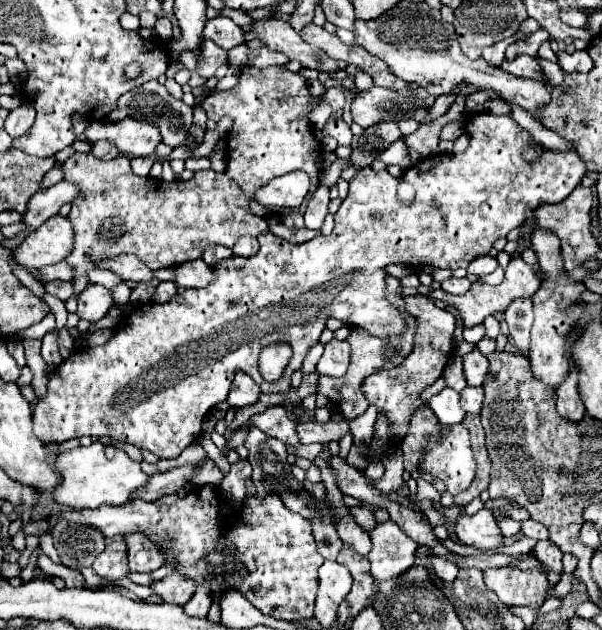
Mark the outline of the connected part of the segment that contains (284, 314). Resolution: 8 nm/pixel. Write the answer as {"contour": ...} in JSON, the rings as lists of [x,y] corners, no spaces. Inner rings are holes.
{"contour":[[[480,113],[480,115],[474,115],[468,125],[466,125],[466,131],[470,135],[470,147],[460,153],[460,155],[434,155],[434,157],[428,157],[428,159],[422,159],[420,163],[408,167],[404,171],[404,175],[398,179],[398,177],[392,177],[386,169],[384,171],[374,171],[372,167],[366,167],[366,169],[360,169],[356,173],[356,177],[350,181],[350,193],[348,197],[344,199],[344,203],[340,205],[338,213],[336,213],[336,227],[334,231],[326,237],[326,235],[320,235],[312,241],[306,241],[306,243],[288,243],[284,241],[282,237],[276,237],[274,233],[270,231],[264,231],[262,235],[258,235],[258,241],[260,241],[260,249],[256,255],[252,257],[238,257],[238,255],[232,255],[230,259],[222,259],[220,263],[212,265],[212,275],[214,279],[210,281],[208,287],[202,287],[202,289],[186,289],[182,295],[174,295],[170,301],[166,303],[154,303],[154,301],[148,301],[148,303],[138,303],[138,305],[132,305],[134,309],[138,311],[132,311],[132,313],[126,313],[120,323],[118,323],[118,331],[114,333],[114,337],[100,345],[100,347],[84,347],[80,349],[76,355],[72,355],[64,365],[58,367],[58,371],[54,373],[54,377],[50,379],[48,383],[48,395],[38,399],[36,407],[34,407],[34,433],[36,437],[42,441],[42,443],[62,443],[62,441],[68,441],[68,439],[74,439],[74,437],[84,437],[84,435],[90,435],[90,437],[112,437],[116,441],[122,441],[122,443],[132,443],[140,449],[148,449],[152,451],[154,455],[158,455],[160,459],[176,459],[192,441],[198,439],[198,435],[202,433],[202,421],[206,417],[206,413],[220,401],[226,401],[228,397],[228,391],[232,387],[232,381],[234,381],[234,375],[238,371],[250,375],[264,393],[288,393],[290,391],[290,375],[296,371],[296,369],[302,369],[302,363],[304,363],[304,357],[308,353],[308,349],[312,345],[318,343],[320,339],[320,333],[322,329],[326,327],[326,321],[330,317],[336,317],[340,321],[348,321],[348,325],[352,327],[362,327],[366,329],[368,333],[372,333],[374,337],[394,337],[394,335],[400,335],[406,327],[404,323],[404,317],[402,313],[390,303],[386,301],[384,297],[384,267],[388,263],[402,263],[402,265],[410,265],[410,267],[424,267],[424,265],[434,265],[434,267],[440,267],[440,269],[458,269],[458,267],[468,267],[468,263],[474,259],[474,257],[480,257],[480,255],[486,255],[490,251],[490,247],[494,245],[496,239],[500,237],[506,237],[514,227],[518,227],[524,219],[526,219],[526,213],[528,211],[534,211],[538,205],[544,205],[544,203],[558,203],[558,201],[564,201],[576,187],[578,183],[582,181],[584,173],[586,173],[586,167],[582,163],[582,159],[578,159],[578,155],[574,153],[562,153],[562,151],[544,151],[542,153],[542,159],[538,159],[538,163],[534,165],[528,165],[522,161],[522,151],[526,147],[526,143],[532,141],[532,135],[524,129],[520,129],[520,125],[510,117],[510,115],[490,115],[490,113]],[[400,181],[406,181],[406,183],[412,183],[416,187],[416,199],[414,199],[414,205],[410,207],[404,207],[398,203],[396,199],[396,187]],[[276,341],[288,341],[294,349],[294,355],[292,355],[292,361],[288,363],[282,379],[274,385],[268,385],[260,371],[258,371],[258,355],[262,351],[262,347],[270,345],[270,343],[276,343]]]}

